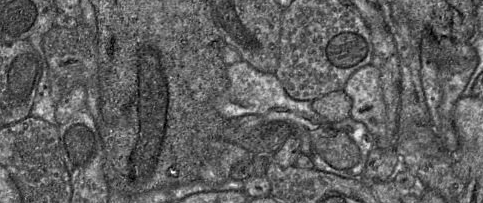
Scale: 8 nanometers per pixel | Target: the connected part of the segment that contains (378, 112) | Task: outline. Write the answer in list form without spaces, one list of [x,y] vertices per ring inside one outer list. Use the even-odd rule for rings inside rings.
[[[369,64],[355,71],[343,91],[350,98],[350,118],[362,122],[375,138],[384,135],[386,106],[380,85],[380,71]]]

